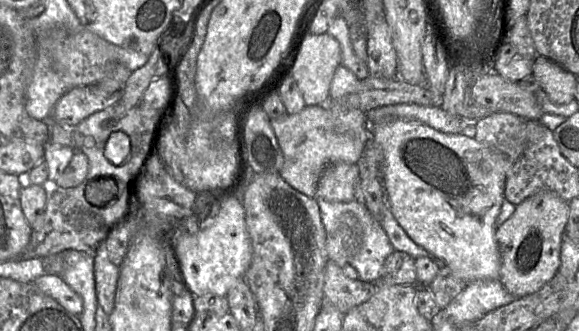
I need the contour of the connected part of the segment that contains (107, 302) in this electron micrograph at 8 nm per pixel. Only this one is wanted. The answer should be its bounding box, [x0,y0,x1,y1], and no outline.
[94,240,119,315]

